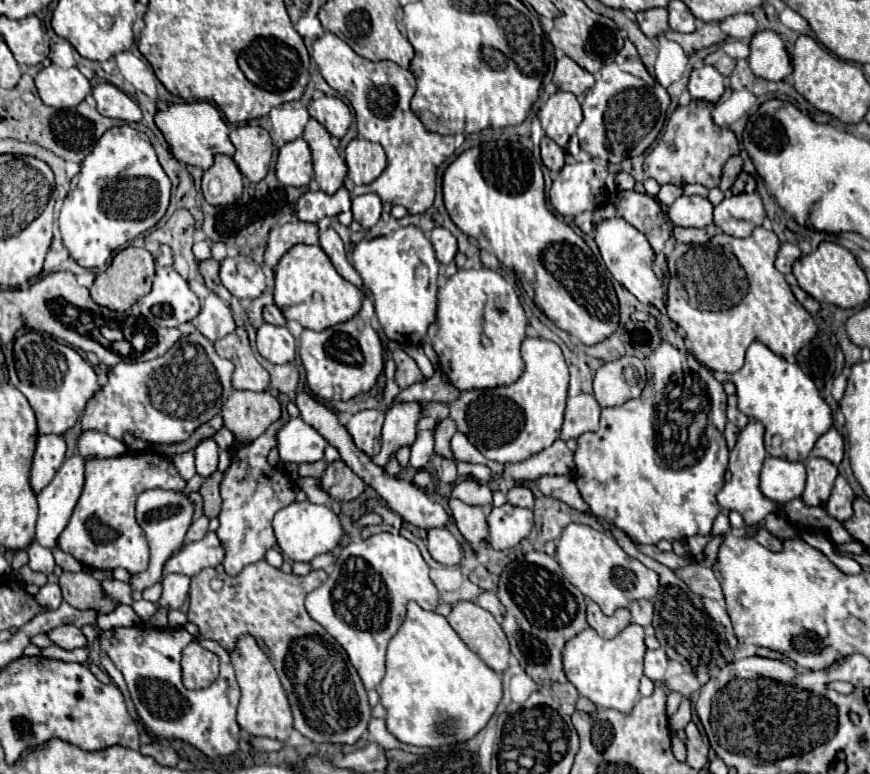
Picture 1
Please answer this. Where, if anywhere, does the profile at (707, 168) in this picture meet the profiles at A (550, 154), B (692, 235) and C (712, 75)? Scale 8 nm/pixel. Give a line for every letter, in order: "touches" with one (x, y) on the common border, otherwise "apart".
A: apart
B: apart
C: touches (703, 100)

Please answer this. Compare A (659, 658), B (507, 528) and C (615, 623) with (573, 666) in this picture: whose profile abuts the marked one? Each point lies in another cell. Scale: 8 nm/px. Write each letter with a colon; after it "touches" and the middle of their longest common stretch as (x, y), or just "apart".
A: touches (643, 661)
B: apart
C: touches (608, 638)

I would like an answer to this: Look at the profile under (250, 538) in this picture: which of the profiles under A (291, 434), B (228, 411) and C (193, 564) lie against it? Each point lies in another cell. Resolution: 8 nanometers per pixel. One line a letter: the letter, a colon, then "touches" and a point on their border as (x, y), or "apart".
A: touches (277, 433)
B: touches (260, 434)
C: touches (220, 545)

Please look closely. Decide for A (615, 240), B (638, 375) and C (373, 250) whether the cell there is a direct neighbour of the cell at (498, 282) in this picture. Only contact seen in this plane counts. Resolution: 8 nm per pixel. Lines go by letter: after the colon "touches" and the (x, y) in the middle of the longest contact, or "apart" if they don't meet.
A: apart
B: apart
C: touches (435, 311)

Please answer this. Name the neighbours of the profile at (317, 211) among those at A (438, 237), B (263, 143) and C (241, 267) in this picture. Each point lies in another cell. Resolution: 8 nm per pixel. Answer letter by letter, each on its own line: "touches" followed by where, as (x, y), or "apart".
A: apart
B: apart
C: apart

